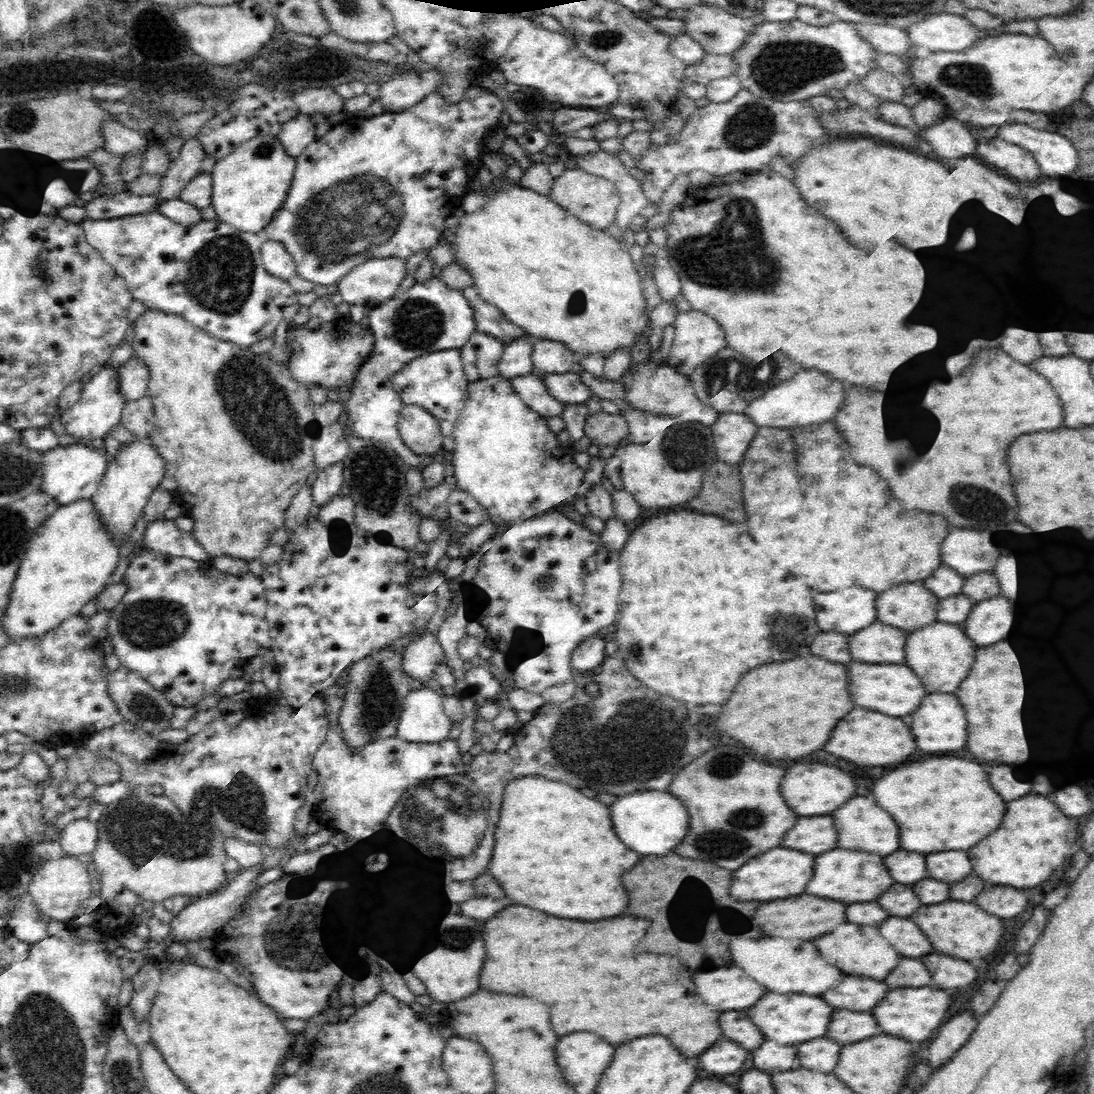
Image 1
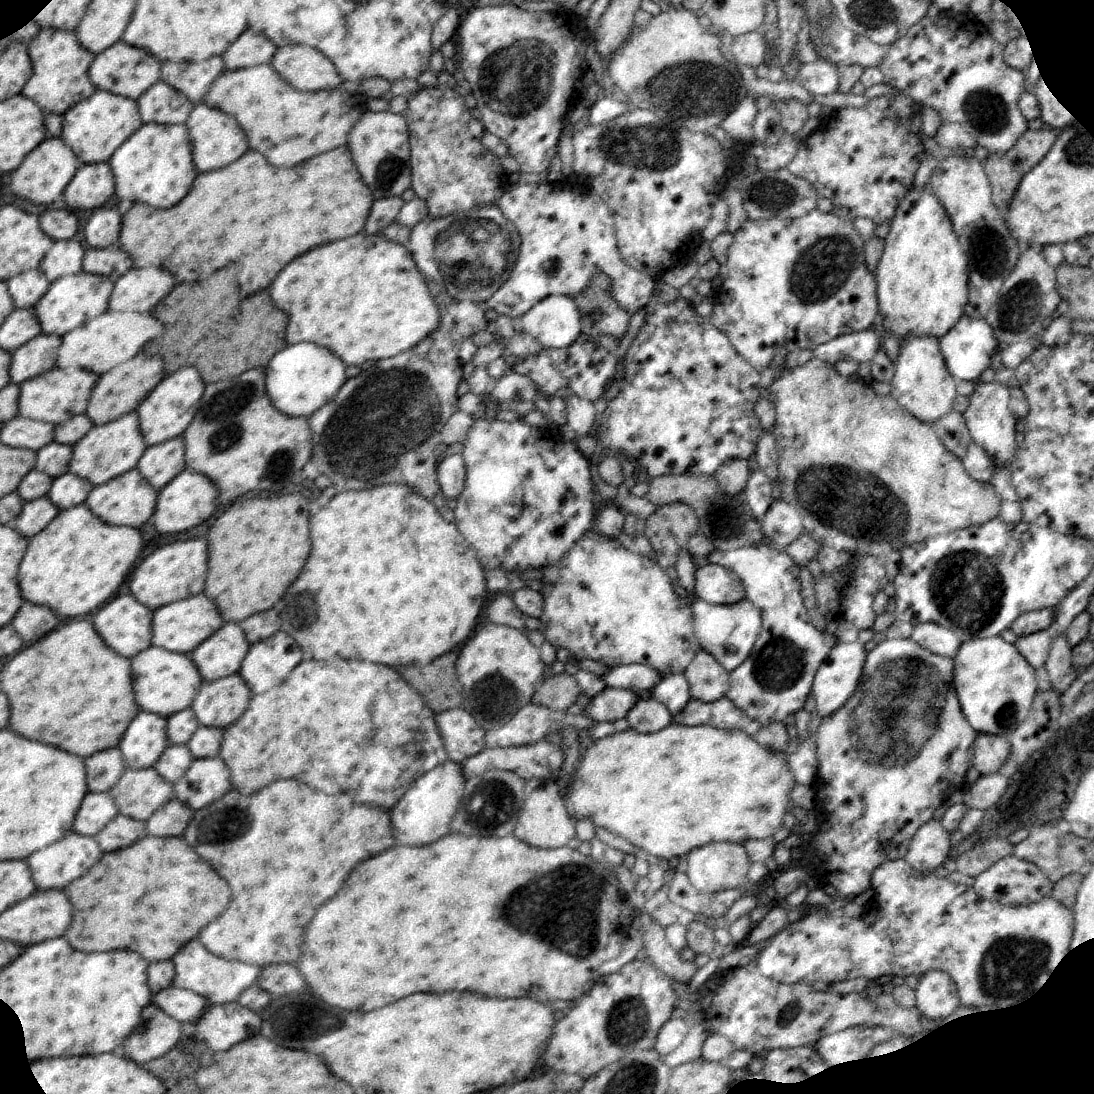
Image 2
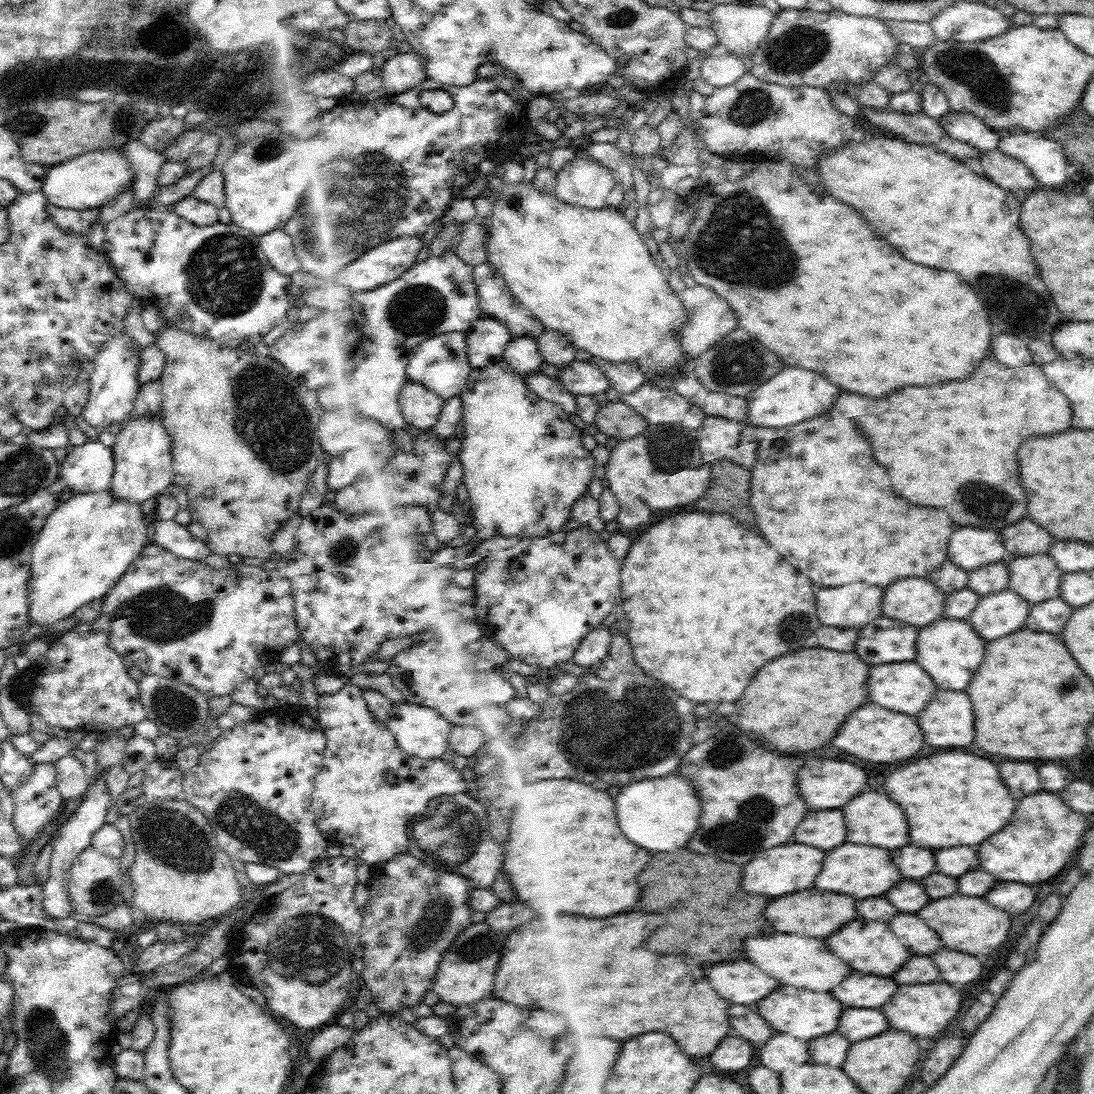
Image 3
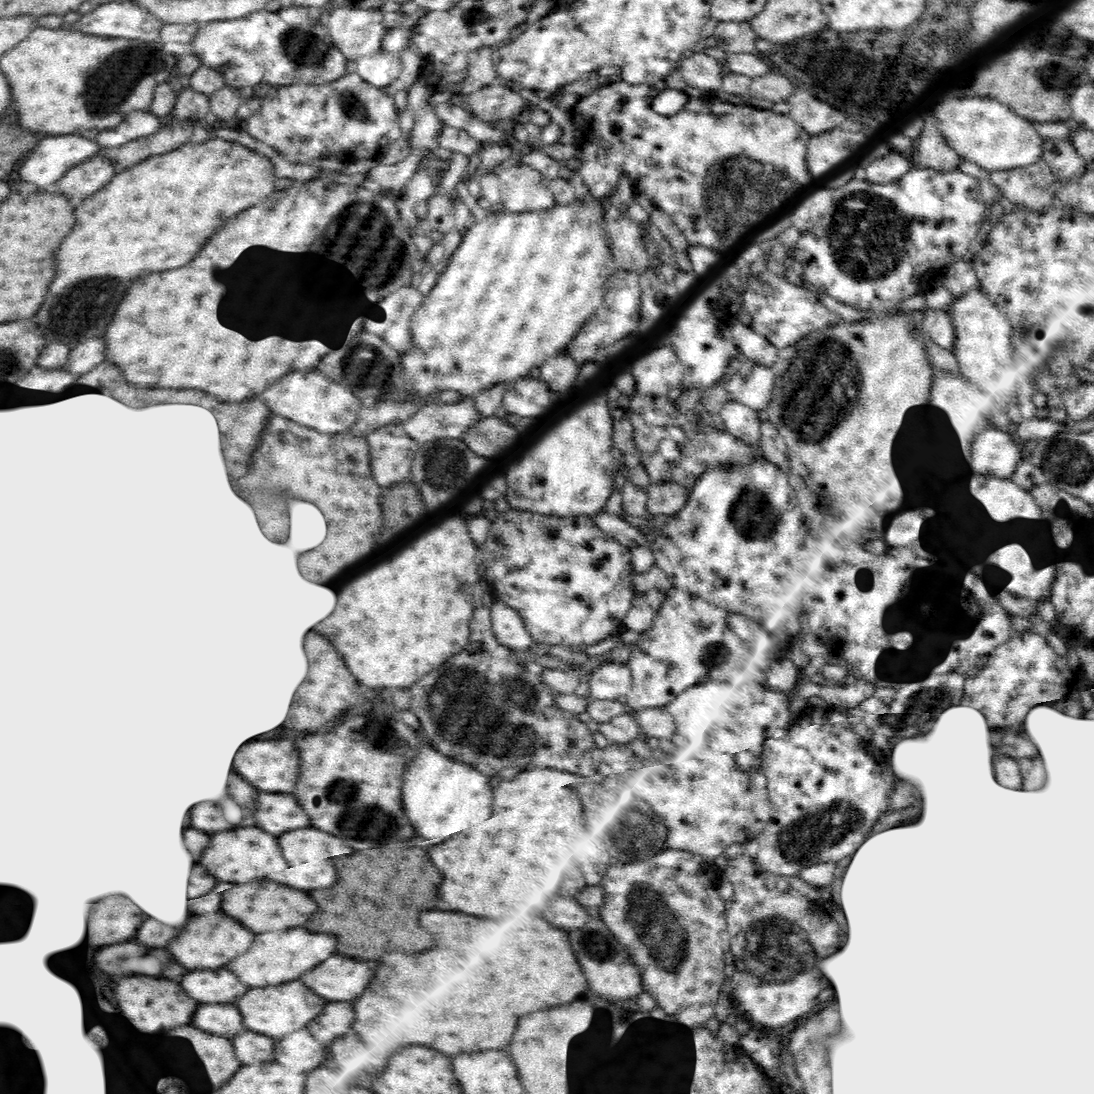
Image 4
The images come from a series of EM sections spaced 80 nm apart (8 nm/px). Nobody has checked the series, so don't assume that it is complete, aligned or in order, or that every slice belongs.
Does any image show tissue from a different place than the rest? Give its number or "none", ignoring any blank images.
none

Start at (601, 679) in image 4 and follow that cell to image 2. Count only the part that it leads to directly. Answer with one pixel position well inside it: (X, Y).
(511, 387)

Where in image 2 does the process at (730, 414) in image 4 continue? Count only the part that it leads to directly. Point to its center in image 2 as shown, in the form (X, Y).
(758, 496)

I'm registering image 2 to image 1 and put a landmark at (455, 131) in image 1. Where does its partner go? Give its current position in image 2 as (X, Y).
(863, 842)

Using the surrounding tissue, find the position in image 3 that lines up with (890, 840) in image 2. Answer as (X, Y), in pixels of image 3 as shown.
(429, 102)

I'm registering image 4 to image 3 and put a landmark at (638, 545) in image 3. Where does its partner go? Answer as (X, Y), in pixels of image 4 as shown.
(463, 524)

